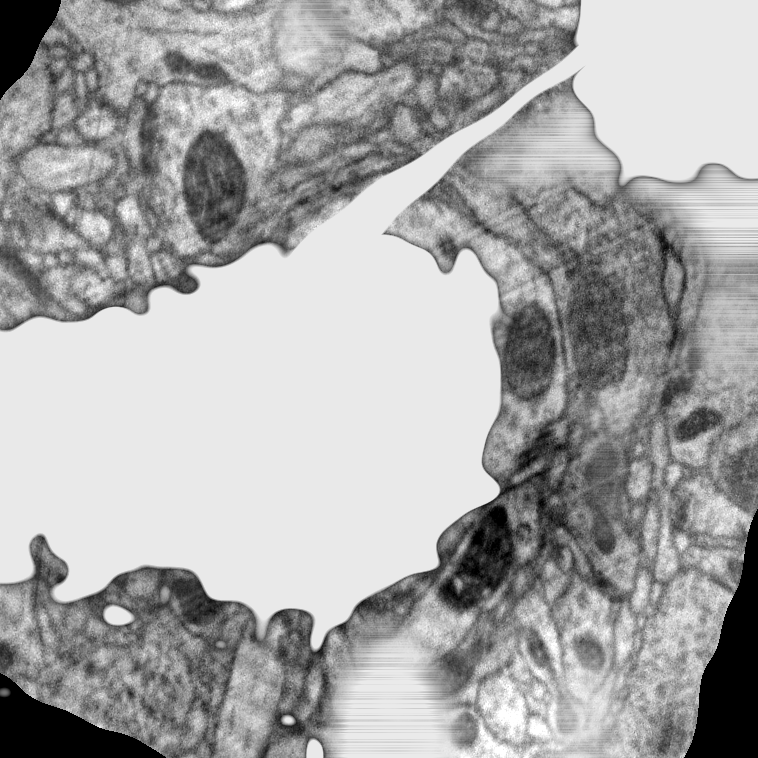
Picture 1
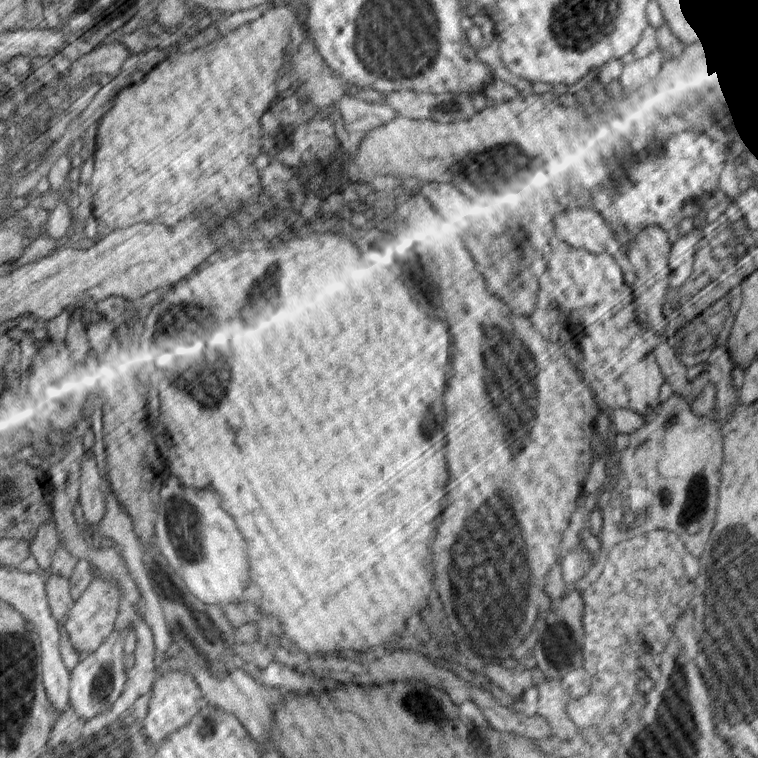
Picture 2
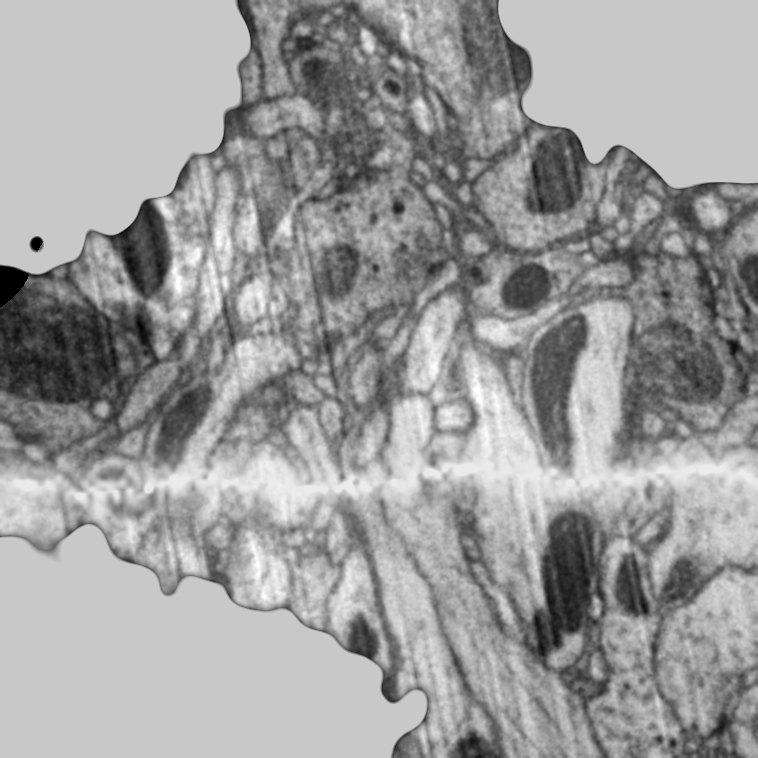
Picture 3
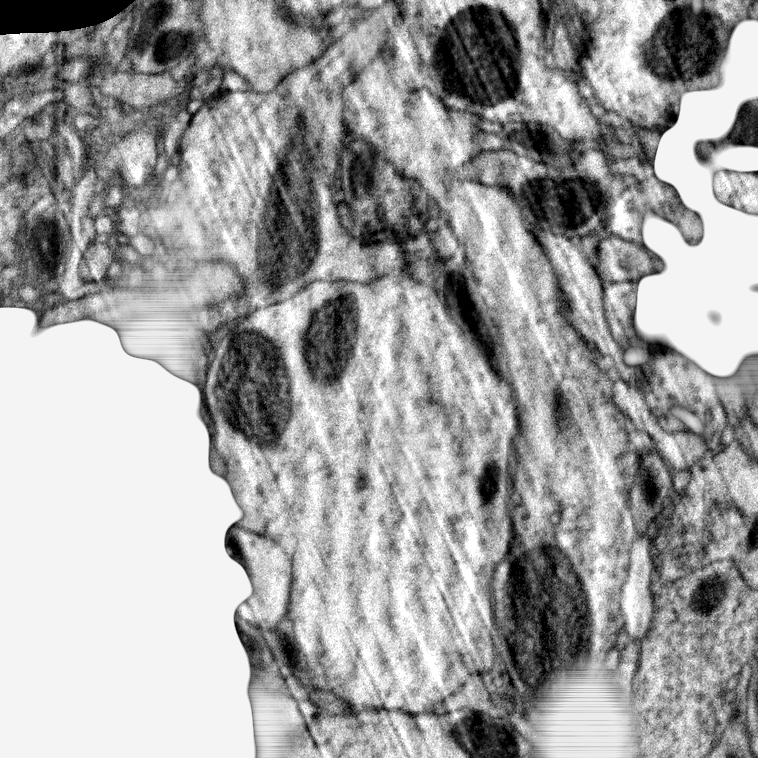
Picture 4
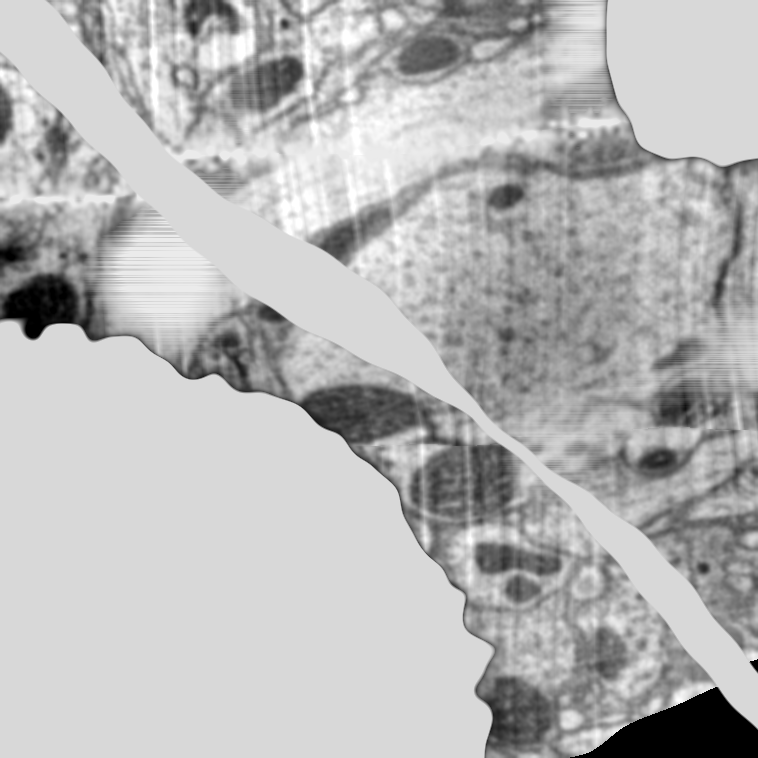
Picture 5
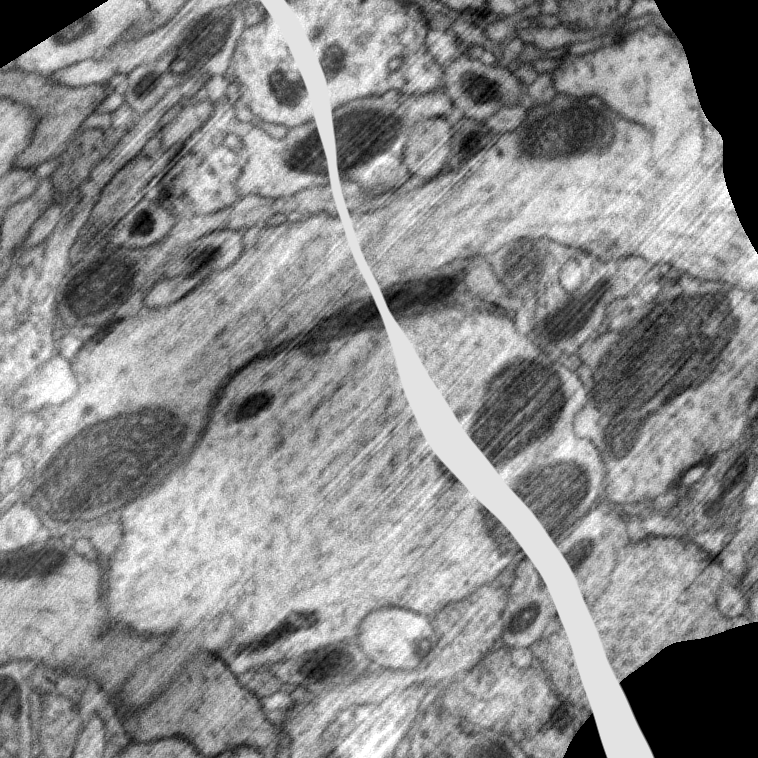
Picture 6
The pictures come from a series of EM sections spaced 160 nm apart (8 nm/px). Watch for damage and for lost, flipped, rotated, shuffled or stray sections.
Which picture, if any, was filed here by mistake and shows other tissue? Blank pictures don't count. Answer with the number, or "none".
3

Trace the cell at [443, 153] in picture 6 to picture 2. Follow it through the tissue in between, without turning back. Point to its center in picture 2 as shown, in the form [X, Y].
[586, 229]

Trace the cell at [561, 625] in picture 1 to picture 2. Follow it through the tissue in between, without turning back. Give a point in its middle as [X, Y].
[91, 620]

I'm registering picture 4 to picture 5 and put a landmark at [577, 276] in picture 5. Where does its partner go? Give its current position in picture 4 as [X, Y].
[407, 564]

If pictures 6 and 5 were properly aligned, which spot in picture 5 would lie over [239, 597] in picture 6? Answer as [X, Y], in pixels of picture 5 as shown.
[663, 313]

